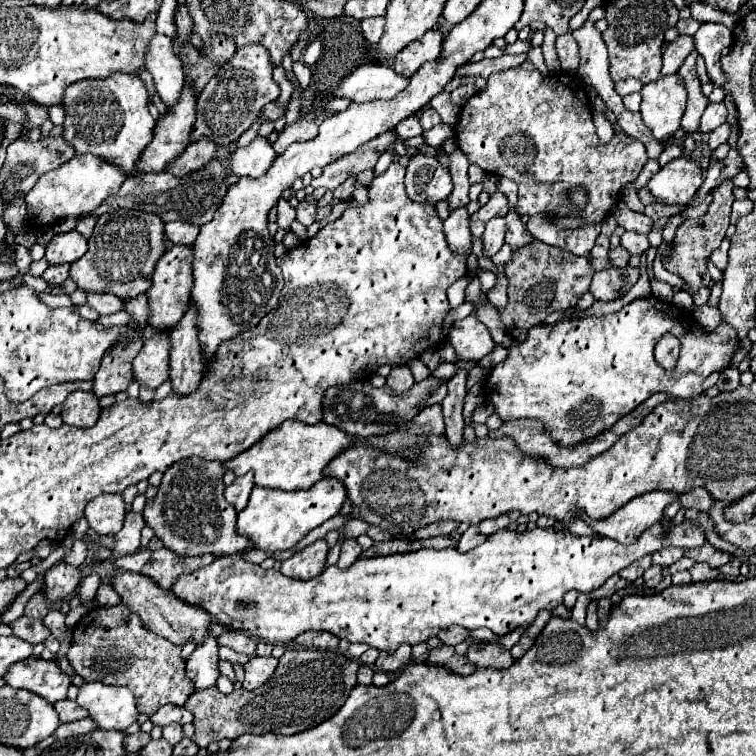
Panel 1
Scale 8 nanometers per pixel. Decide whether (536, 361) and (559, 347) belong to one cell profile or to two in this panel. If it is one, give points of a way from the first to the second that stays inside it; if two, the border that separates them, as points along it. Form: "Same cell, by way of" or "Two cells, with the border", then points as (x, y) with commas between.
Same cell, by way of (551, 358)

